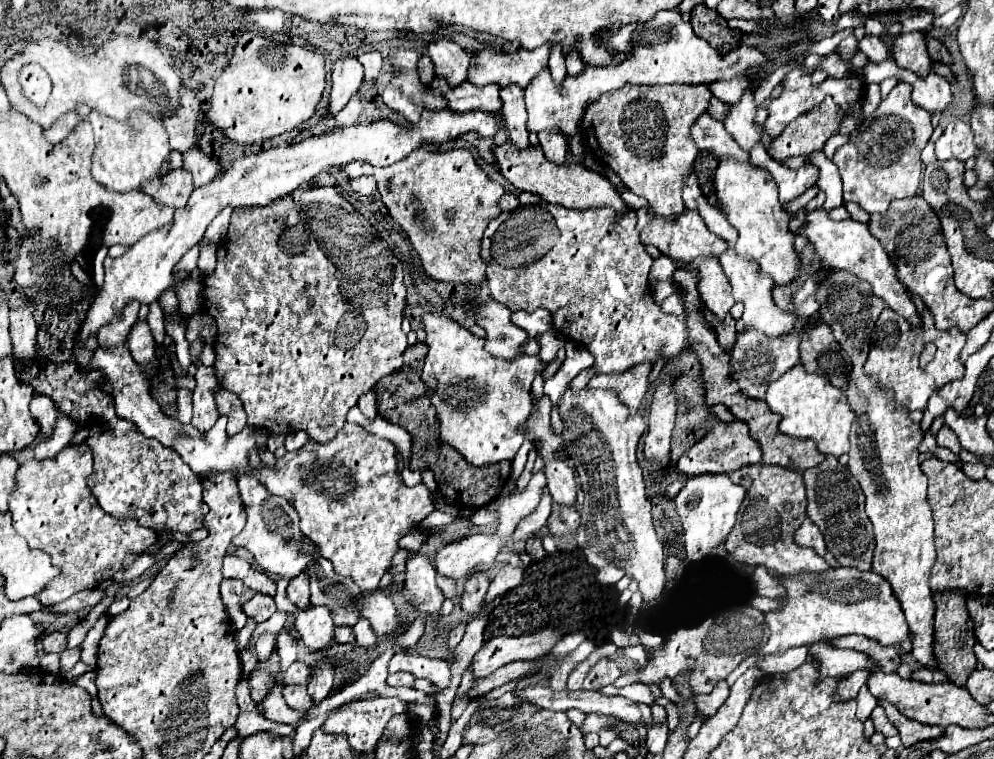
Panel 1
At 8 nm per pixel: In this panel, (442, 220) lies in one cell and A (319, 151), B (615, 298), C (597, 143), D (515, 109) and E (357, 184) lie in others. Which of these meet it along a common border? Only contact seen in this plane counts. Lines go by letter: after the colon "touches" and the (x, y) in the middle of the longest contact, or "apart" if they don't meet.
A: touches (391, 163)
B: touches (484, 263)
C: apart
D: apart
E: touches (368, 176)

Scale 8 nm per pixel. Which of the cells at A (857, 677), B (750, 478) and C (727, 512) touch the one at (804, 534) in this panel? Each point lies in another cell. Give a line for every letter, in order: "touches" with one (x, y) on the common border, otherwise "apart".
A: apart
B: touches (805, 547)
C: apart

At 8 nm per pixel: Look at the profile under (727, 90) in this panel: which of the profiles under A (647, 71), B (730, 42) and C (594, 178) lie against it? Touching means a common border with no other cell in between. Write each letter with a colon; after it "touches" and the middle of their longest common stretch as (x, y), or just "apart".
A: touches (730, 79)
B: apart
C: apart

